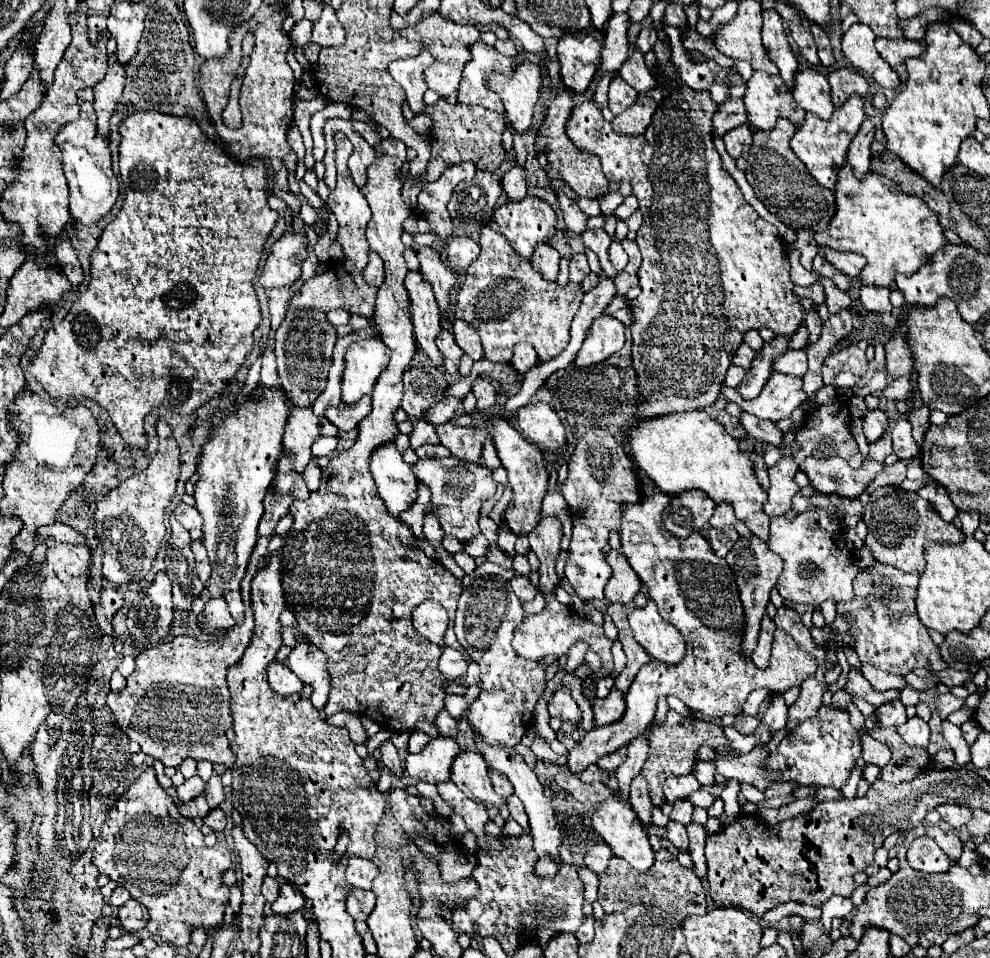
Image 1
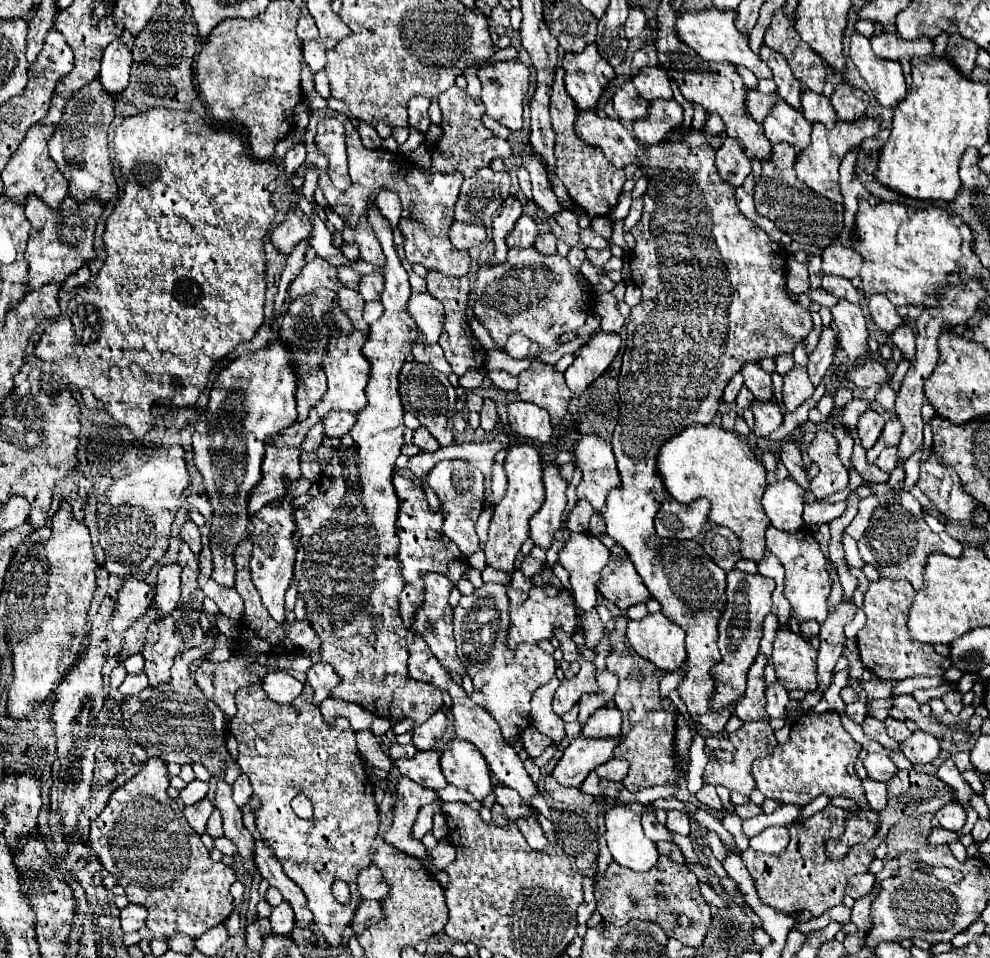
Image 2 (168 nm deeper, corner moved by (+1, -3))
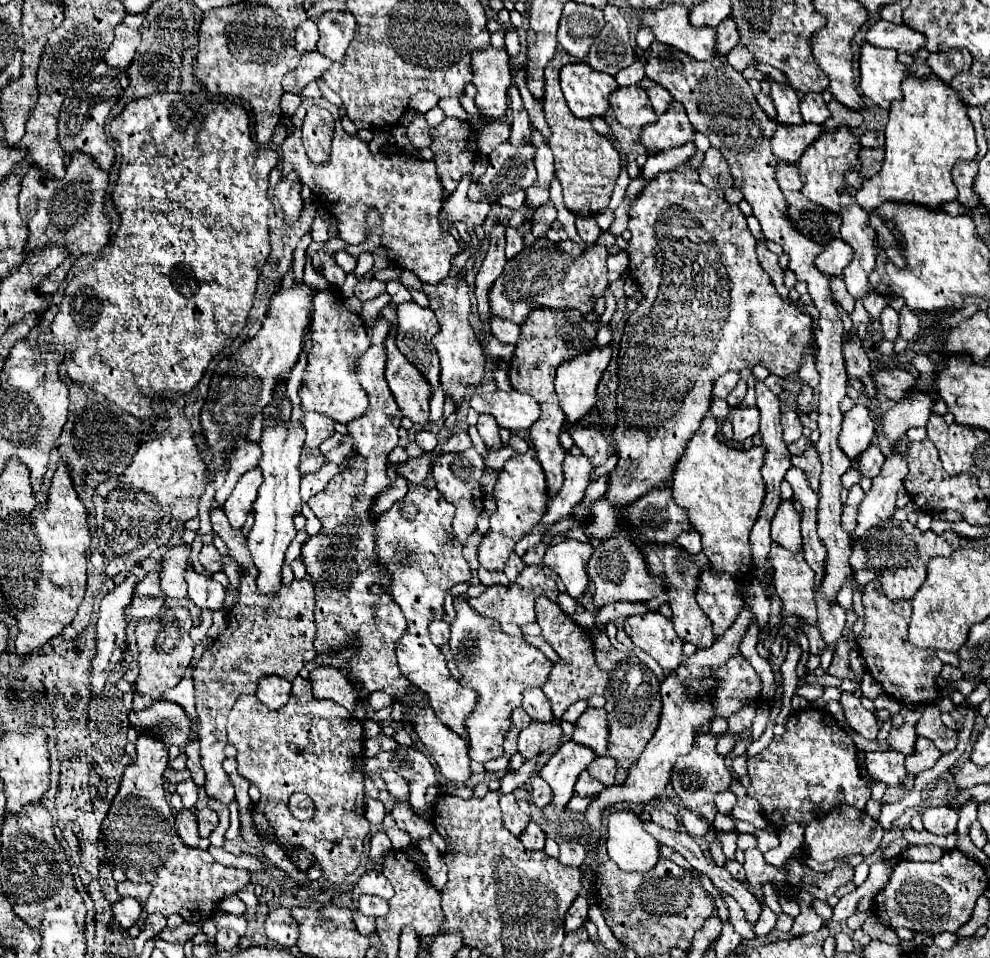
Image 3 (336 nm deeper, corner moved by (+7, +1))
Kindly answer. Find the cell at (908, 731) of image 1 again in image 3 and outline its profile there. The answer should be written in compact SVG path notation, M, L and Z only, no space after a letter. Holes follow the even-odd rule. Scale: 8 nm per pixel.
M917 737L917 753L913 757L905 759L905 767L909 775L919 775L925 769L931 769L937 759L941 757L941 751L933 745L933 741L925 737Z

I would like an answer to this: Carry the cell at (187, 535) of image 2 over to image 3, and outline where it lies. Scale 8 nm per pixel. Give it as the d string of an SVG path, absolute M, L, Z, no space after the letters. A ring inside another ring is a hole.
M189 571L185 575L185 581L189 585L189 597L191 601L201 609L221 609L225 601L225 589L215 579L207 579L195 571Z

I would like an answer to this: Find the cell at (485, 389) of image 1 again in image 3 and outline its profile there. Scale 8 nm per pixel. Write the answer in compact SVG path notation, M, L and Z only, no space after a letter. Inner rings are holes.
M483 413L477 421L477 429L479 429L479 435L483 437L487 449L497 451L497 449L503 447L501 445L501 435L499 435L499 425L497 425L497 421L493 421L493 417Z

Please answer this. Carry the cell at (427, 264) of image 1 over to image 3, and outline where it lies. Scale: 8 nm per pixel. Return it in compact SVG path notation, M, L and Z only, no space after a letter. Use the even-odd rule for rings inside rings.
M445 277L445 281L439 281L435 285L423 285L423 293L429 297L431 309L441 327L439 333L433 337L433 345L441 359L441 387L445 391L445 397L451 397L455 409L459 409L467 389L477 387L485 375L485 355L467 321L467 315L471 309L469 289L463 279Z

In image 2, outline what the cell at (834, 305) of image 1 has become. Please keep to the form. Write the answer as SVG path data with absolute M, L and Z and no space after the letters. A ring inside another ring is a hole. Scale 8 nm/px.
M839 299L839 303L831 309L831 317L833 327L839 331L839 345L845 349L845 353L851 359L863 357L869 349L867 349L867 327L861 307L845 299Z

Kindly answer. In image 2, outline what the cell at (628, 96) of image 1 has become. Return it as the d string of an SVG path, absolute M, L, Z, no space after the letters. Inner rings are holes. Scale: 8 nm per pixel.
M625 81L615 93L613 93L613 107L623 123L631 123L635 119L645 117L649 101L643 101L639 93L635 91L631 81Z

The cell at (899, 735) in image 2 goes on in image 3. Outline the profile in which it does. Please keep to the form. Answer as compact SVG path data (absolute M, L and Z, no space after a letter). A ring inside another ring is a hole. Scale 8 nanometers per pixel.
M907 709L903 717L905 717L905 725L899 727L899 729L891 729L891 733L887 737L887 745L889 745L889 749L899 751L903 755L913 755L913 751L915 751L915 739L917 739L917 733L915 733L917 713L913 715L913 711Z

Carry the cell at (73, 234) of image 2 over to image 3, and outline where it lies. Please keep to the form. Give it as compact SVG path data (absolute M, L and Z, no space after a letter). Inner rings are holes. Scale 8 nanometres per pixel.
M75 151L71 155L71 161L67 165L67 175L63 179L55 179L51 175L45 175L39 167L29 167L29 171L23 175L21 181L21 193L19 193L19 213L29 225L29 241L27 251L47 245L47 243L63 243L69 247L69 251L77 253L99 253L111 235L111 227L107 221L107 215L103 211L105 207L105 195L109 189L109 173L105 173L93 157L89 157L83 151Z

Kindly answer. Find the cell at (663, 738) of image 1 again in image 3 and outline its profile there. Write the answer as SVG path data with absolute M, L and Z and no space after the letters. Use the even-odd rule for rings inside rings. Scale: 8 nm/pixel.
M629 657L627 661L621 661L613 671L609 671L609 687L605 691L607 703L607 725L609 725L609 747L607 755L617 761L617 779L619 785L625 781L629 773L629 765L637 761L639 753L643 753L647 741L653 737L657 725L659 725L659 713L661 713L661 695L659 695L659 679L637 659Z

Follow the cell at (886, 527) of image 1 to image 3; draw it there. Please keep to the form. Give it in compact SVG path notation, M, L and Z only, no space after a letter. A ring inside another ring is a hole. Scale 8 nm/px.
M891 517L885 521L885 525L877 529L869 529L869 533L865 533L861 541L857 541L857 549L853 549L849 557L849 565L853 569L875 571L877 579L881 581L885 593L891 599L911 599L925 581L929 559L935 555L949 557L951 553L953 553L953 547L941 535L935 535L931 531L921 533L909 521L899 523Z

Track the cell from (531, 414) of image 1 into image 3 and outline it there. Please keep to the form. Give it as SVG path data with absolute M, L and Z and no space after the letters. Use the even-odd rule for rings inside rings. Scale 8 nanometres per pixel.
M511 389L509 393L505 391L493 391L493 393L477 393L471 397L471 407L477 411L477 413L489 413L497 419L499 427L505 427L505 429L511 429L511 431L527 431L537 419L539 419L539 405L537 401L527 395L527 393L519 393L515 389Z

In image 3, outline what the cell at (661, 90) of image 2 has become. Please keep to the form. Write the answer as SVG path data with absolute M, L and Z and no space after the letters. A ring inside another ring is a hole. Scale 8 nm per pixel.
M643 79L639 85L641 85L641 87L645 89L645 93L649 95L651 107L653 107L653 111L655 111L657 115L665 113L665 111L671 107L673 97L671 97L671 93L669 93L665 87L661 87L661 85L657 85L657 83L649 81L649 79Z

